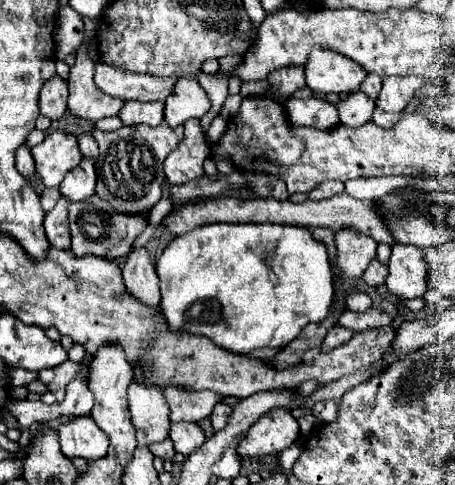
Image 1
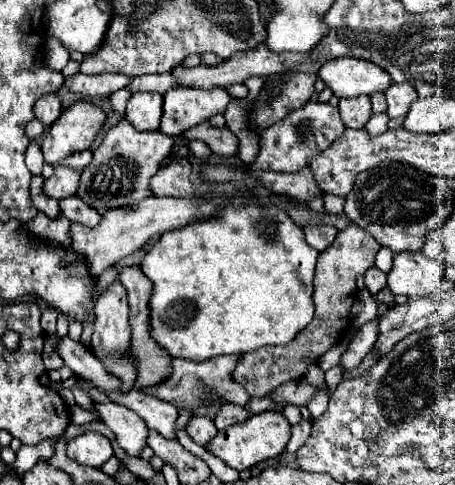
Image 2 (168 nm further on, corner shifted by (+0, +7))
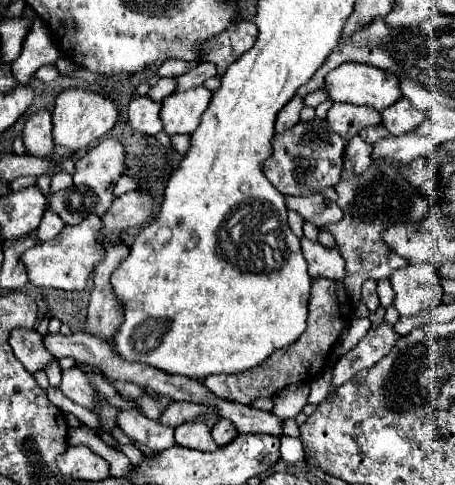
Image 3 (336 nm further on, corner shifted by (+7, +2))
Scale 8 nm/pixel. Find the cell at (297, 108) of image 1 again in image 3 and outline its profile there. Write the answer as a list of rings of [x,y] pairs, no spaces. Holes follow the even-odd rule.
[[[325,120],[299,122],[285,134],[273,136],[273,154],[265,160],[265,176],[269,182],[285,196],[297,194],[317,194],[325,188],[335,188],[343,172],[345,140],[335,134]]]

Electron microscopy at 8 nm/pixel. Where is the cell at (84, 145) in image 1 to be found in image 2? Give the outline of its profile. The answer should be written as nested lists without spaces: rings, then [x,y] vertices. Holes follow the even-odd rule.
[[[84,150],[65,159],[62,165],[70,165],[70,167],[76,167],[76,169],[84,169],[86,165],[92,162],[93,154],[91,150]]]

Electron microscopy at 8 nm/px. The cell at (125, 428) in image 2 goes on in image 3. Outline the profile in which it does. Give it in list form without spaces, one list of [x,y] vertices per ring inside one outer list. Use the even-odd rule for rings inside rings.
[[[73,366],[73,368],[61,372],[61,386],[59,388],[75,404],[85,406],[89,410],[95,410],[95,406],[97,406],[95,404],[95,394],[91,390],[87,374],[79,366]]]

